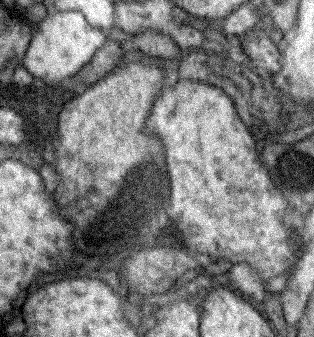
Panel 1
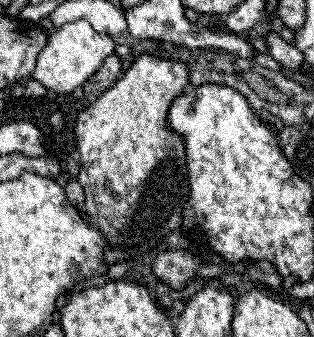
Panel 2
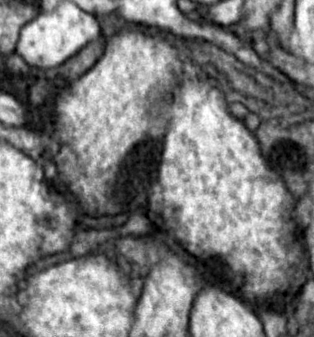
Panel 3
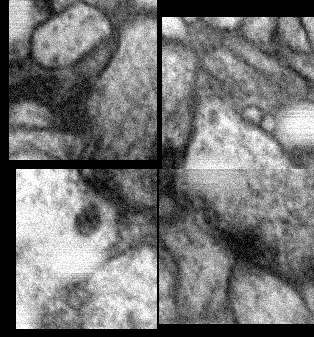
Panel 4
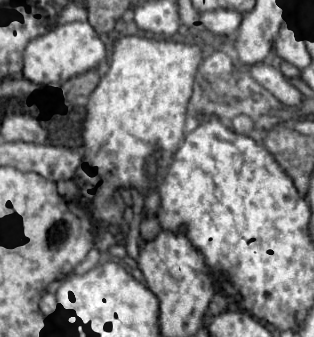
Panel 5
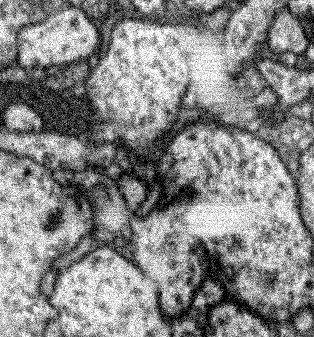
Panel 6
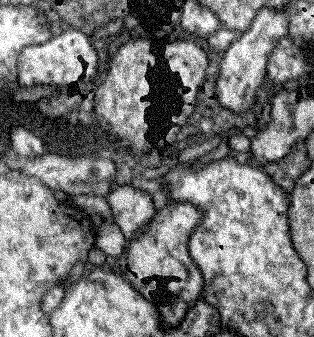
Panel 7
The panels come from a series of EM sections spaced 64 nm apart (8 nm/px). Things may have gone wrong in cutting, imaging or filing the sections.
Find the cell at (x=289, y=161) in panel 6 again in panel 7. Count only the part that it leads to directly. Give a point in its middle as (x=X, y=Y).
(x=285, y=174)

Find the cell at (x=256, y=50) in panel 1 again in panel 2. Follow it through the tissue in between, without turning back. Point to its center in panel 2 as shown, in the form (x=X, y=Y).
(x=290, y=57)

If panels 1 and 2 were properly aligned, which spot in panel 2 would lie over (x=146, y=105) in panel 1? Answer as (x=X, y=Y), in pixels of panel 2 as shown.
(x=160, y=107)

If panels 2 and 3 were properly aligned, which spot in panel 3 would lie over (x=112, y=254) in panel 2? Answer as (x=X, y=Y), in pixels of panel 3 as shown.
(x=76, y=234)

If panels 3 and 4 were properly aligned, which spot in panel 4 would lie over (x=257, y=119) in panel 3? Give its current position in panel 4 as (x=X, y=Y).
(x=274, y=119)

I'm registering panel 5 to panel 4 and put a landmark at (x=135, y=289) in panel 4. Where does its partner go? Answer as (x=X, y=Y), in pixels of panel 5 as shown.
(x=97, y=308)

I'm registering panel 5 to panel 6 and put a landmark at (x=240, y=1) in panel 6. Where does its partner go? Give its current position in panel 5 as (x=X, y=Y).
(x=246, y=15)

